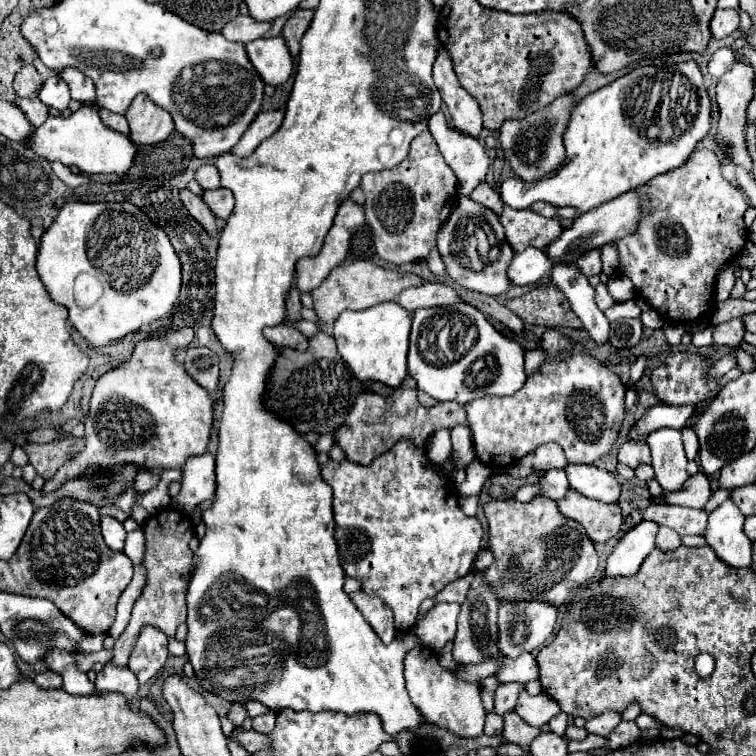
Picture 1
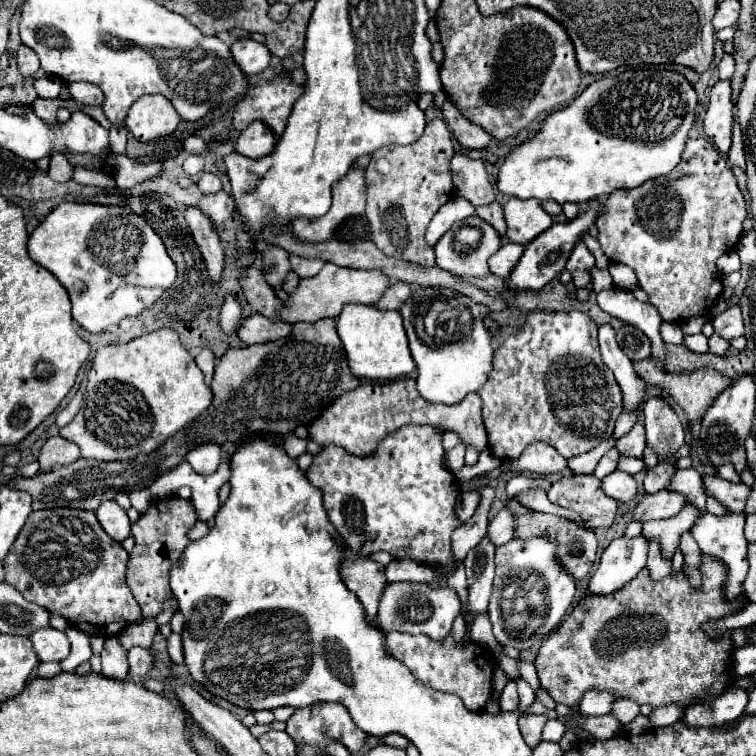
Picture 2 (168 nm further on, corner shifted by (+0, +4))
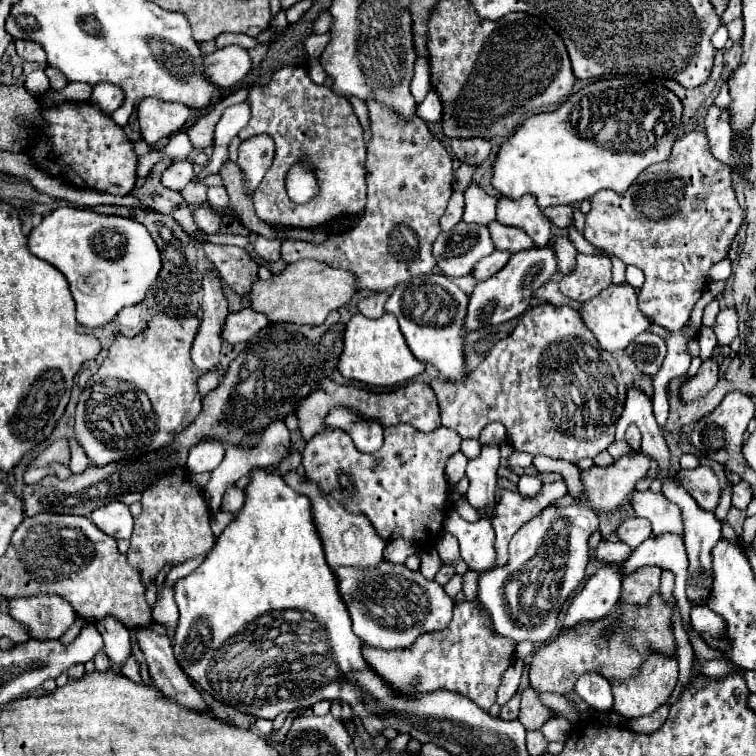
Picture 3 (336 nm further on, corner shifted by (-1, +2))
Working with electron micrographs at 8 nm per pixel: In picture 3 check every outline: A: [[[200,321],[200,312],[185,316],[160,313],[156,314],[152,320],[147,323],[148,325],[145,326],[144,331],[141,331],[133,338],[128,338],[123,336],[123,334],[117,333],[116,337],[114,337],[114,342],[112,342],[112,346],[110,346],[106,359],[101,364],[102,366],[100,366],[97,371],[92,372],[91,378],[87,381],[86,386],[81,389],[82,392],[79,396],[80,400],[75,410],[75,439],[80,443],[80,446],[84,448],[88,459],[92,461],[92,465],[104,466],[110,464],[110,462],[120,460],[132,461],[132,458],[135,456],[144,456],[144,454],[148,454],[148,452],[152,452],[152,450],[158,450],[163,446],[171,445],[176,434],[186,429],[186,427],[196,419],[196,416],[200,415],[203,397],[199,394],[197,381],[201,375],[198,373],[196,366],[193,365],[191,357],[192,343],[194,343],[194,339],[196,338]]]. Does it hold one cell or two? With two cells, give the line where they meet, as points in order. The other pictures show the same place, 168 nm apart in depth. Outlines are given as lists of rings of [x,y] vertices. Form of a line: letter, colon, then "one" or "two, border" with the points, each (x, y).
A: one

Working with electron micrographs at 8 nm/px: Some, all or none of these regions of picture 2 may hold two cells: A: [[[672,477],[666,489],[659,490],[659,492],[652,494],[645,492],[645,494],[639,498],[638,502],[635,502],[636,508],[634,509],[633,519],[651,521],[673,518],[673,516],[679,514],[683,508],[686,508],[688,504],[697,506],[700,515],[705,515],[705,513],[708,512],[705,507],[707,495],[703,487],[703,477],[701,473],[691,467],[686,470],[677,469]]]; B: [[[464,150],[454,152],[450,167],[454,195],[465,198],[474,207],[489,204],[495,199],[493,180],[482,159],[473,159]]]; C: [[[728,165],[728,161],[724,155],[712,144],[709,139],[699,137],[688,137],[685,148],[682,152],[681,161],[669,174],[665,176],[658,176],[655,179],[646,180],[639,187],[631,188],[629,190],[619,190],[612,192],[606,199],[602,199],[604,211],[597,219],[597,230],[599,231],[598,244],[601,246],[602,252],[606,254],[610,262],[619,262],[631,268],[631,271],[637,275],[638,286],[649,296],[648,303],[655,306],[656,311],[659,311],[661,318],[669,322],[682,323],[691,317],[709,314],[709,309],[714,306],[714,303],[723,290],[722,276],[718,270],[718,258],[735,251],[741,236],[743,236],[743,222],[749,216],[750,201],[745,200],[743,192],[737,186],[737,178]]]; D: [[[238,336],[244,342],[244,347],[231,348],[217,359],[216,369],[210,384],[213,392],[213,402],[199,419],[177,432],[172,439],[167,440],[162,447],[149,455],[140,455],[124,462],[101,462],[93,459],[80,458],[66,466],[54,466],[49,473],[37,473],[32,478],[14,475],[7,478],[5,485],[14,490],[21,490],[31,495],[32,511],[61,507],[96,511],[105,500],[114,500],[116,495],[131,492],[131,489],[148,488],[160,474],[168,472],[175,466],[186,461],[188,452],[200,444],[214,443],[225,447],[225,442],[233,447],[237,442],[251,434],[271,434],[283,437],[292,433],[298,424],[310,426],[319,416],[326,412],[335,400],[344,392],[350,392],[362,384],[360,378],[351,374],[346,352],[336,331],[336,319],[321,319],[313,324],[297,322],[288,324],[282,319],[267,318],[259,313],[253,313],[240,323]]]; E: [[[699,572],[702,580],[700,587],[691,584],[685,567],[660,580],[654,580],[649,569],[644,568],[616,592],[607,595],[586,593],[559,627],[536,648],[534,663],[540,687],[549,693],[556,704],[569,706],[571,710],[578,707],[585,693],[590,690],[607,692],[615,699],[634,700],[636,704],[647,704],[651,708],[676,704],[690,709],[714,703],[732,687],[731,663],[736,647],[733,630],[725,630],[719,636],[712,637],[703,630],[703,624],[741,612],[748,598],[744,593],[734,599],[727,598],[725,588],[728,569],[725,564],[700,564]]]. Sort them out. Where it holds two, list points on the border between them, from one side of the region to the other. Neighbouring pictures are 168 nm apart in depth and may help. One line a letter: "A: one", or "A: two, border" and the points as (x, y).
A: two, border (666, 489), (673, 488), (681, 491), (688, 498), (688, 503)
B: one
C: one
D: two, border (292, 325), (290, 333), (284, 338), (244, 345)
E: one

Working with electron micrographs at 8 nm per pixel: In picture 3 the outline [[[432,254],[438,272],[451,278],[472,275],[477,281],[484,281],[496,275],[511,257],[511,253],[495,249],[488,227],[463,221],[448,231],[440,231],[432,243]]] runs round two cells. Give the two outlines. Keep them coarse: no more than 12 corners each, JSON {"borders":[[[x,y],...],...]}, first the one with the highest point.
{"borders":[[[463,221],[432,243],[436,270],[470,275],[494,249],[488,227]],[[494,249],[470,275],[487,280],[508,263],[511,253]]]}

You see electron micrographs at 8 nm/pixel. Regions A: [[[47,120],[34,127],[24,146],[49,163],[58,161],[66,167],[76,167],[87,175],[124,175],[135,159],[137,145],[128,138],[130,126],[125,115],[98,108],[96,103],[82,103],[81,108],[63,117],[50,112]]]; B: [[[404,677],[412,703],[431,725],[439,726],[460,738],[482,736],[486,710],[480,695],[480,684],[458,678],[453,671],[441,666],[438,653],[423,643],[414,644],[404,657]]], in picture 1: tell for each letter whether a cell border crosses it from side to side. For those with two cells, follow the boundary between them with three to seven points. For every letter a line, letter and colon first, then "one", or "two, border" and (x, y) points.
A: two, border (100, 109), (97, 112), (100, 119), (112, 129), (127, 136)
B: one

